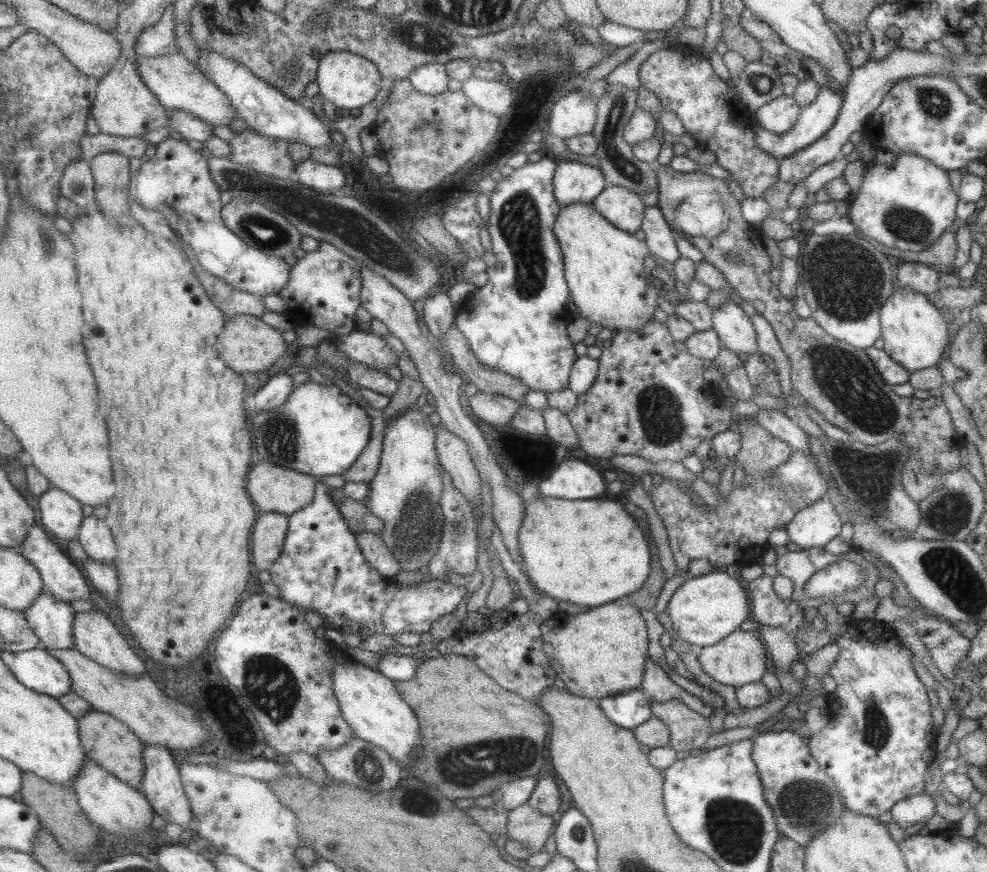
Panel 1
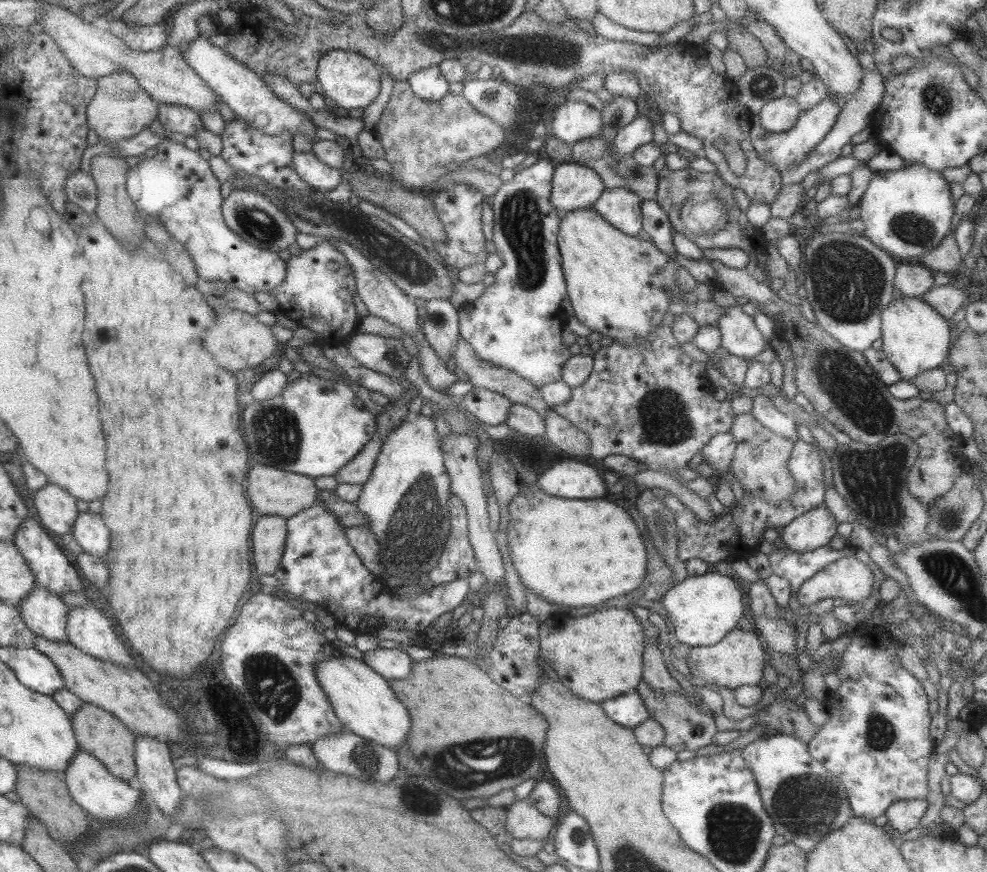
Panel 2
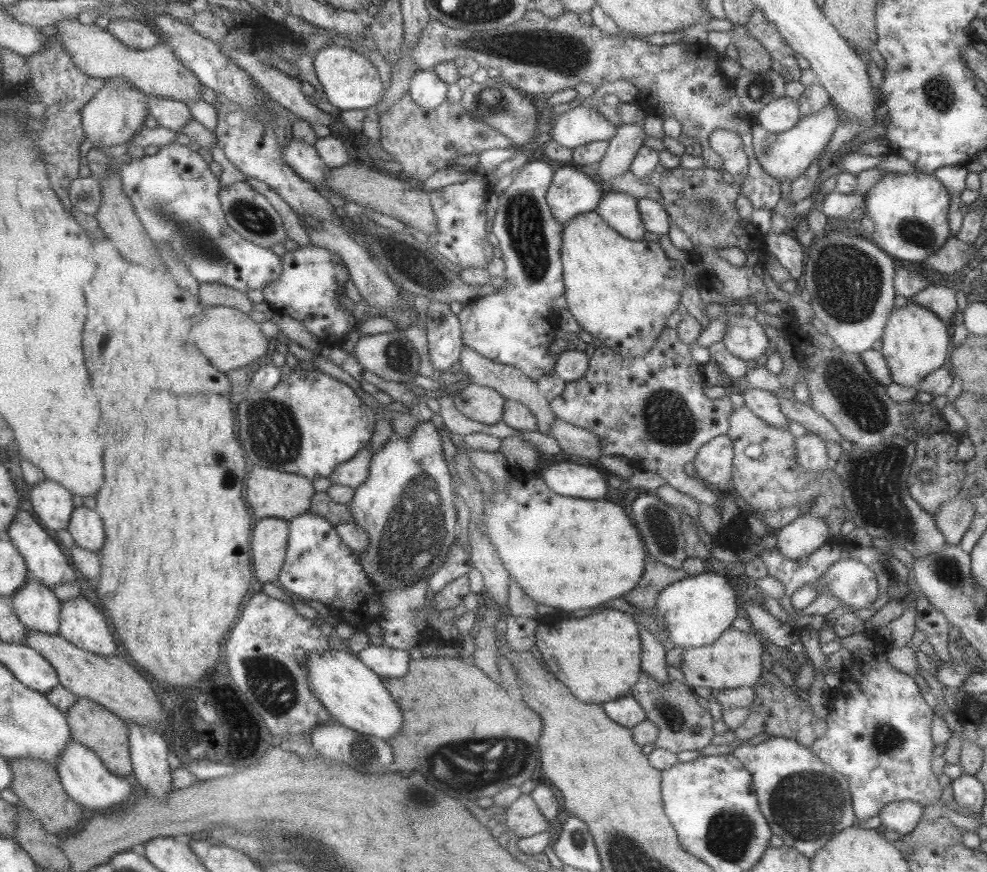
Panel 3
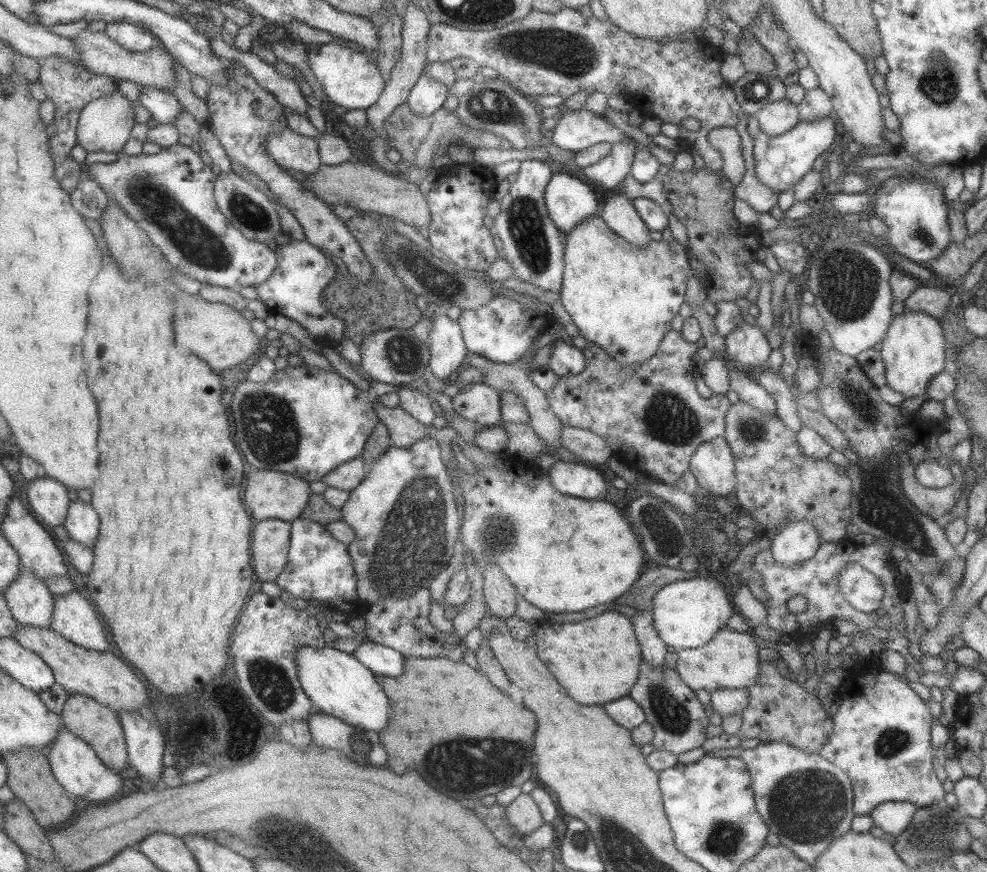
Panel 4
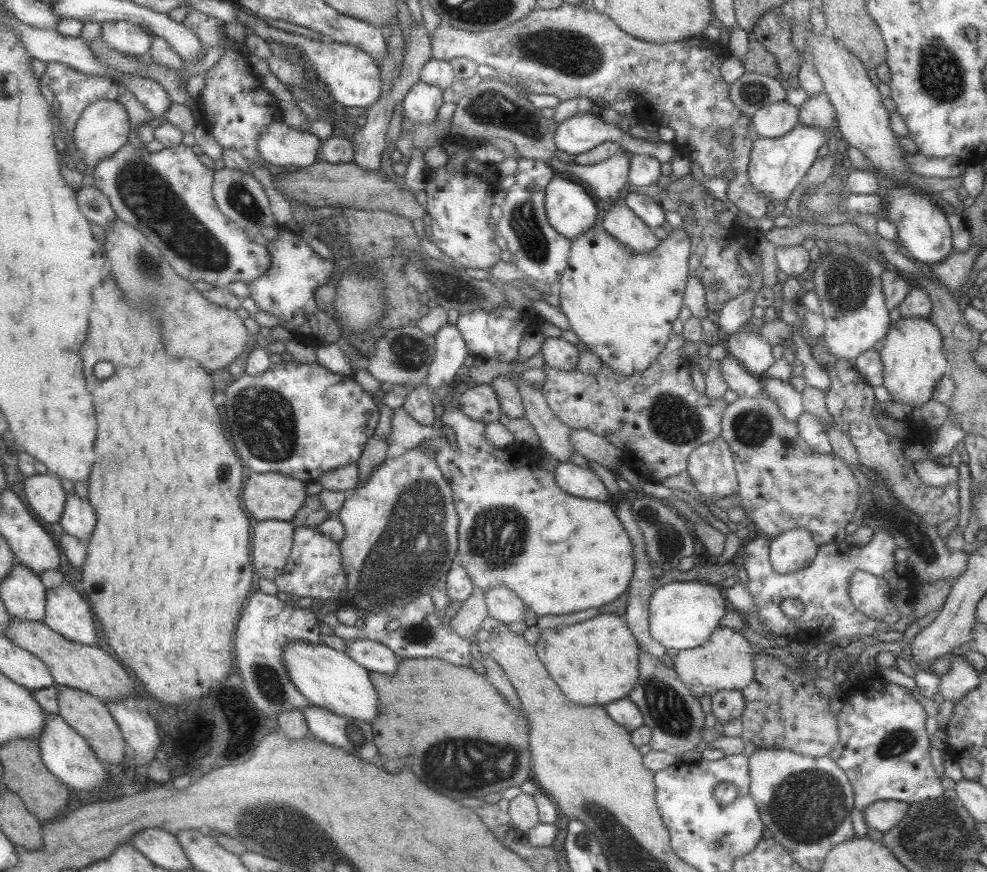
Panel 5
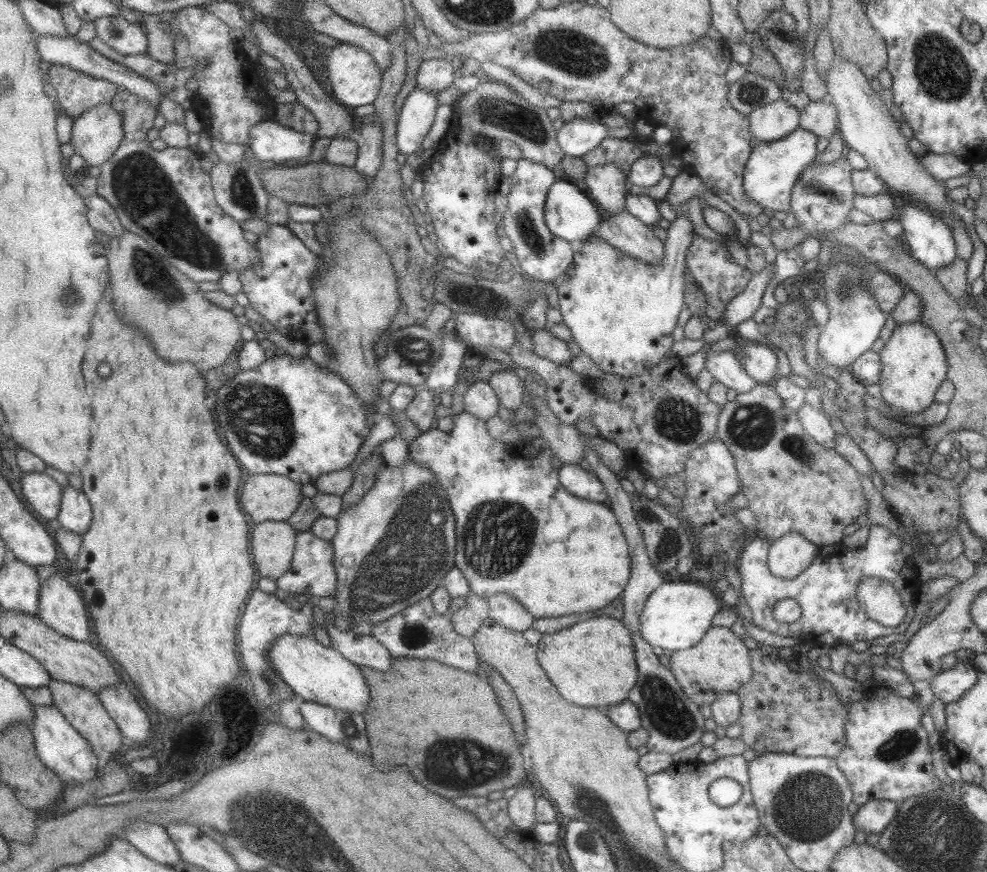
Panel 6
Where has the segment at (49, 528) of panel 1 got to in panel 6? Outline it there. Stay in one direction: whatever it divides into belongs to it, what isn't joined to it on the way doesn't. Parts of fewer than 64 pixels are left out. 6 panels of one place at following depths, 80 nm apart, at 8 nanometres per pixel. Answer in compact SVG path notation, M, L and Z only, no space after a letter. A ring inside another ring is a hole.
M37 471L27 472L21 478L21 490L27 504L33 508L39 518L56 518L62 486L47 474Z

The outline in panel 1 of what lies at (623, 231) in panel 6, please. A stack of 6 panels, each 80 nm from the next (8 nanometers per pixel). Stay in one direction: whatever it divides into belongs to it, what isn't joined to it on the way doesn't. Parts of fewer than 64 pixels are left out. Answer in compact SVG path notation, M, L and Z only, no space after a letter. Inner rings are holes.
M607 185L591 204L596 212L619 230L633 234L640 228L645 207L640 196L628 189Z

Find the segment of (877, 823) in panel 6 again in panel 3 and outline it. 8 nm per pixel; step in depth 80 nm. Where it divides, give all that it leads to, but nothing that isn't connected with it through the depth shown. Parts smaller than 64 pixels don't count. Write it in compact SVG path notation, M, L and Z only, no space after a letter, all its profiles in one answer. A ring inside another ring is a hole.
M888 802L876 814L881 822L881 829L890 829L897 834L911 832L921 818L923 806L918 802Z

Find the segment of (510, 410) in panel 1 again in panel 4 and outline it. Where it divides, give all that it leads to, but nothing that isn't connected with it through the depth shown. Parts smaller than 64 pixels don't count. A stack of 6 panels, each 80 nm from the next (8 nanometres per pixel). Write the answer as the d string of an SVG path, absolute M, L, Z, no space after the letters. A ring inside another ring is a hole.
M475 383L451 396L452 409L460 417L483 426L497 426L500 418L500 394L485 383Z

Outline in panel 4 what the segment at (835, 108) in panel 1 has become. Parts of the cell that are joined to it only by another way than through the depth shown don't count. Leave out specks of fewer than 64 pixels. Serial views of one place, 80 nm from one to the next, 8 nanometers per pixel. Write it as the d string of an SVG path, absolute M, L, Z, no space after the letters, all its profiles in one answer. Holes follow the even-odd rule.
M833 115L827 118L822 118L821 120L813 120L813 122L799 122L794 128L787 131L787 133L779 134L778 136L771 137L767 136L765 133L759 132L755 139L753 140L752 154L753 161L755 162L755 177L757 181L775 191L779 194L781 191L787 189L793 189L793 185L797 183L809 170L815 158L820 156L824 150L833 146L835 139L840 139L840 128L834 119Z

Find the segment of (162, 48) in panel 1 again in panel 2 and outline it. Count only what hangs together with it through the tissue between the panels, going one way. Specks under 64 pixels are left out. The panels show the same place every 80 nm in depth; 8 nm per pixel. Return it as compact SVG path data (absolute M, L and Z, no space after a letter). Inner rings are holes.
M119 18L109 23L108 31L120 38L131 50L147 52L166 45L168 20L155 25L130 25Z

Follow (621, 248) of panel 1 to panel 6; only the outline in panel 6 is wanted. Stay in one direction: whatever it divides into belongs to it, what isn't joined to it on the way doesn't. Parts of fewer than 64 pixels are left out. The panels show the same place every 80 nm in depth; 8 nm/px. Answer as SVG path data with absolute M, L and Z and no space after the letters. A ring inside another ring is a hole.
M677 213L666 230L664 257L655 265L625 256L598 240L593 233L582 242L581 249L572 254L571 265L557 283L558 310L562 323L570 330L573 342L604 373L624 378L647 373L671 352L671 332L675 328L677 315L684 307L685 255L694 235L689 219Z

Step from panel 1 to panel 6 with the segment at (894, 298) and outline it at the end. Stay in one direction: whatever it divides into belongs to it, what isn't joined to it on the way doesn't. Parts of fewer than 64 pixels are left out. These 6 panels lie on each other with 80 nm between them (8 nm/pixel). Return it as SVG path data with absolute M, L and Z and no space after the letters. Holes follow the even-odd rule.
M918 321L896 325L879 356L879 397L894 414L905 416L921 413L934 402L935 391L946 379L947 365L943 347L928 326Z

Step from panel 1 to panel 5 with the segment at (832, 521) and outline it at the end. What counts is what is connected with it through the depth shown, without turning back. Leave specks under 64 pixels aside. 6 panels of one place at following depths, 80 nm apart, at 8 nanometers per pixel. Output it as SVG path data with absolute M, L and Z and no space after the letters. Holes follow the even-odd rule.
M792 528L770 538L768 559L777 574L787 574L807 566L816 555L818 544L803 528Z

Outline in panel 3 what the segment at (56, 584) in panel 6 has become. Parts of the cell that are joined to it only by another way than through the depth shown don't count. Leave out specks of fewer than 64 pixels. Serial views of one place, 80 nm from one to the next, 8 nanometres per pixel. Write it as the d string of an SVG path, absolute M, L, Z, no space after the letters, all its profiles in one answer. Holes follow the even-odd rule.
M78 595L61 601L59 635L88 653L114 656L117 644L111 636L107 619L85 597Z

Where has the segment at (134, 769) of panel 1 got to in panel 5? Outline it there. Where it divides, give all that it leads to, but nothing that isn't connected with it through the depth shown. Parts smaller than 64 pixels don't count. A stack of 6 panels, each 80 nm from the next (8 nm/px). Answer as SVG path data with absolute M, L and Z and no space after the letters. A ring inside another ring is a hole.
M54 683L57 693L58 714L91 747L103 764L118 764L123 758L124 739L105 703L87 691Z

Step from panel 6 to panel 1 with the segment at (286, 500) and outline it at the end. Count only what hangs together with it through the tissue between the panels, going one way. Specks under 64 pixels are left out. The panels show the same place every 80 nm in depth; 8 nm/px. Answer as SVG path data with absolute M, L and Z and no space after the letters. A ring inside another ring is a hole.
M255 460L246 476L246 491L259 512L275 512L288 517L313 500L316 481L317 478L297 470Z

